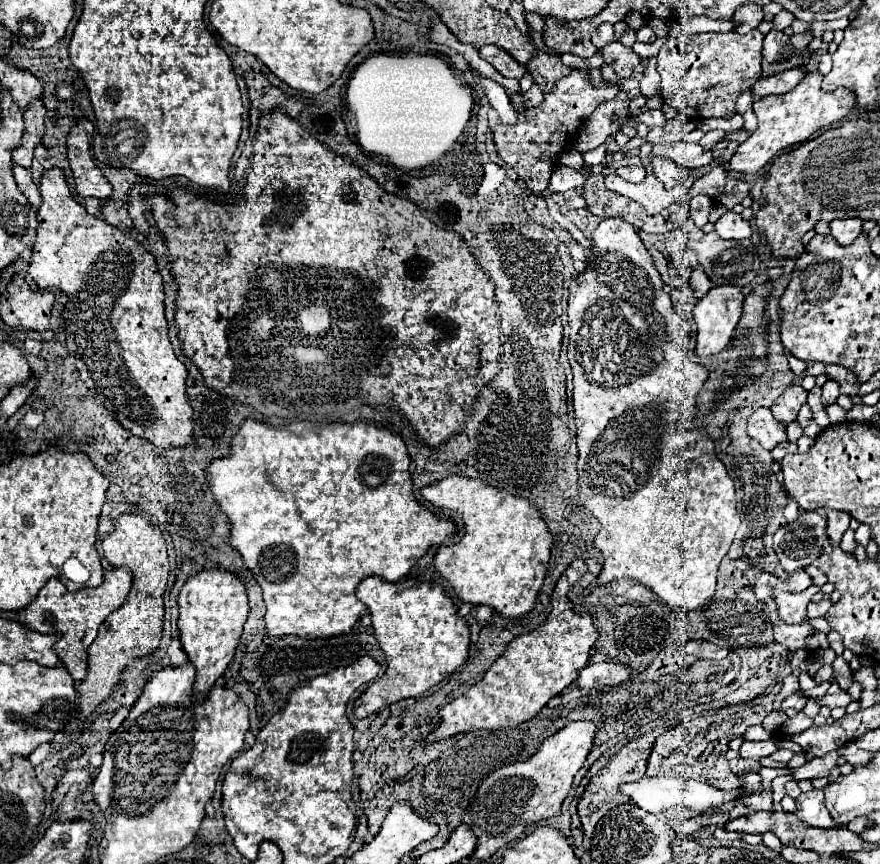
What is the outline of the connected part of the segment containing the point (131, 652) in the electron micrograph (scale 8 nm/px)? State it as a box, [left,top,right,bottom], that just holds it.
[77,515,169,719]

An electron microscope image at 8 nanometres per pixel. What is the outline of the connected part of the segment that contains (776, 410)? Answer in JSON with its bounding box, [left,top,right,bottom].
[771,385,807,423]

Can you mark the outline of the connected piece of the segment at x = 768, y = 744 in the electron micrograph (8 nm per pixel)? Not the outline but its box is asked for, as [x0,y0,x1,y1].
[739,735,781,761]

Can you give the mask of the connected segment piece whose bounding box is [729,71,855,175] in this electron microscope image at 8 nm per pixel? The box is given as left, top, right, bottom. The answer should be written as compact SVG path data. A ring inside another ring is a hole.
M809 71L805 75L805 81L801 81L797 85L797 89L793 89L793 93L769 95L769 97L761 97L759 101L753 103L753 111L759 119L759 125L757 125L755 133L751 133L749 139L745 143L741 143L739 149L735 151L735 155L731 157L731 163L729 163L731 171L739 171L745 175L759 173L783 149L809 141L813 135L821 133L823 129L829 129L831 125L845 119L853 107L855 107L853 91L841 87L841 89L835 89L833 93L823 93L821 91L821 73Z

